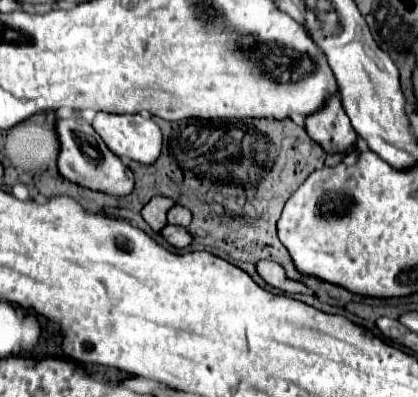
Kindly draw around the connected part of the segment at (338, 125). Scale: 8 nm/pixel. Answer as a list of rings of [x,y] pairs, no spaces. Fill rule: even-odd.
[[[330,95],[314,115],[306,117],[306,133],[326,151],[348,151],[356,143],[356,133],[336,95]]]

